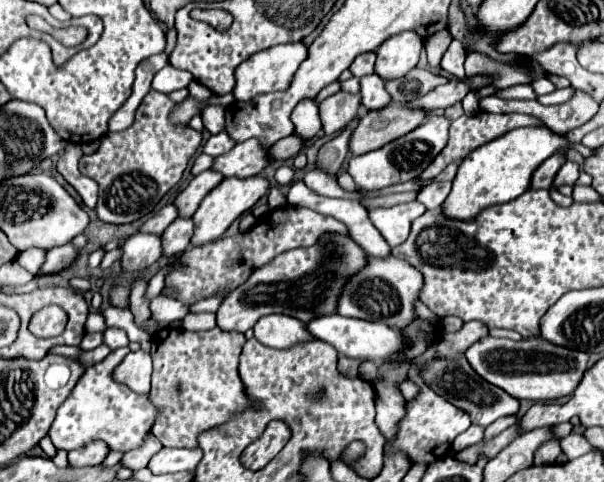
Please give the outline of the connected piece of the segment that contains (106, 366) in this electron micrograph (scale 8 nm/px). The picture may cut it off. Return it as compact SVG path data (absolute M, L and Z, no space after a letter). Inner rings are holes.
M129 347L115 349L101 363L85 369L67 401L59 407L57 417L49 429L49 437L57 449L73 451L93 441L105 441L111 451L127 453L131 449L139 449L145 443L159 411L149 401L148 395L137 394L113 380L115 367L123 361L127 353Z

